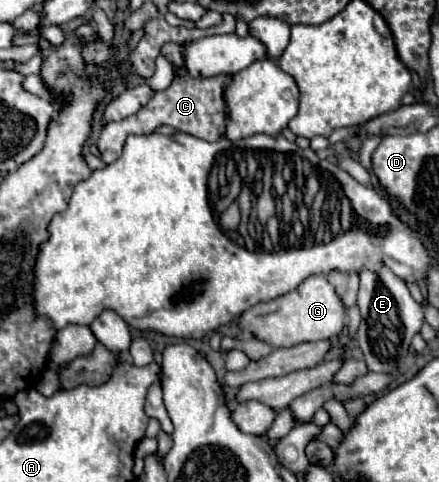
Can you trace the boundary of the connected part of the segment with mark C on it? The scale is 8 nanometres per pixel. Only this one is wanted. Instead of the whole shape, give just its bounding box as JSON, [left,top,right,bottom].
[96,73,230,163]

